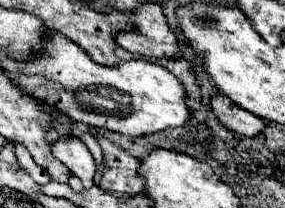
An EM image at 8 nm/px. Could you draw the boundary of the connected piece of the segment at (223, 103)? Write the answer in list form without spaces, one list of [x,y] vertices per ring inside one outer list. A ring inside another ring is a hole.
[[[216,94],[212,98],[212,110],[216,114],[216,118],[230,130],[242,134],[242,136],[248,136],[248,138],[254,138],[258,136],[264,128],[266,128],[266,120],[246,112],[244,108],[240,108],[238,104],[234,104],[228,96],[224,94]]]

